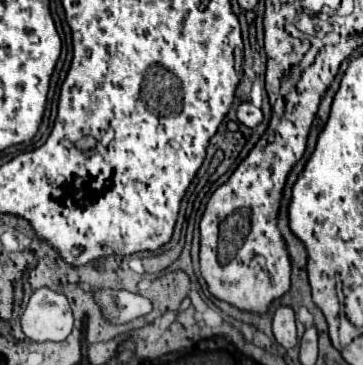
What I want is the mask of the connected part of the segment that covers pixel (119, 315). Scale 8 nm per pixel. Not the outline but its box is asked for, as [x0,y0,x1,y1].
[94,290,152,324]

